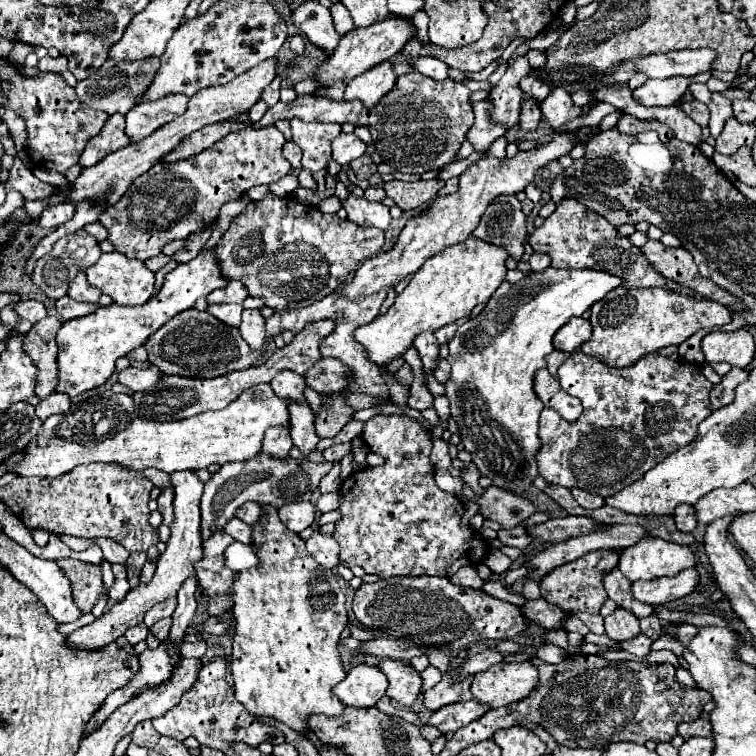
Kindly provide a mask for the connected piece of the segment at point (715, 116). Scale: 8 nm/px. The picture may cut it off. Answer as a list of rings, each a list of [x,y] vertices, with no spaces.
[[[715,91],[711,93],[711,103],[709,103],[709,113],[711,113],[711,119],[709,119],[709,131],[711,131],[711,137],[717,139],[725,121],[731,117],[731,99],[725,97],[723,93]]]

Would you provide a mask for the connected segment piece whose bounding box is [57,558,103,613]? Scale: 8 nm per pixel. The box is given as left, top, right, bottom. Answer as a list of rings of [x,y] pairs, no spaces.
[[[72,558],[59,559],[57,564],[73,583],[75,603],[81,607],[83,613],[91,611],[93,603],[103,593],[101,567]]]

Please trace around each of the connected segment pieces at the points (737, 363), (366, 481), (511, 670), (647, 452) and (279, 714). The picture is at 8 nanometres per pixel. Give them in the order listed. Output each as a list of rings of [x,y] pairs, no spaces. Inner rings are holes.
[[[747,329],[741,331],[715,331],[703,337],[701,351],[709,363],[725,361],[733,367],[745,367],[753,361],[755,343]]]
[[[375,415],[365,421],[361,439],[369,449],[385,459],[379,467],[365,467],[351,473],[339,489],[341,503],[337,511],[341,519],[335,523],[333,537],[337,539],[341,553],[339,559],[349,565],[359,565],[365,573],[375,573],[379,577],[393,577],[393,575],[437,575],[437,577],[451,577],[457,569],[465,565],[479,565],[487,555],[487,543],[483,537],[477,535],[471,527],[463,529],[461,515],[465,511],[463,503],[451,495],[441,491],[435,481],[433,473],[435,467],[429,461],[431,453],[431,437],[421,427],[421,423],[407,415]]]
[[[531,661],[501,663],[499,667],[473,675],[473,699],[489,707],[503,707],[525,699],[537,685],[537,669]]]
[[[575,351],[559,367],[559,383],[569,395],[579,397],[583,401],[583,413],[577,421],[569,423],[563,417],[559,417],[559,413],[553,409],[545,407],[541,411],[541,451],[537,453],[539,475],[553,485],[561,485],[567,489],[579,487],[589,493],[601,495],[603,499],[635,483],[661,459],[689,445],[697,435],[697,425],[711,413],[707,399],[709,391],[713,389],[713,383],[701,375],[695,363],[671,361],[669,357],[661,357],[659,353],[641,357],[633,367],[613,369],[605,367],[597,359],[591,359]]]
[[[265,505],[267,523],[253,525],[253,545],[257,549],[259,567],[241,571],[233,591],[233,613],[235,613],[235,635],[231,653],[231,673],[235,679],[235,699],[253,717],[271,717],[287,727],[295,729],[303,737],[309,737],[309,717],[327,715],[337,717],[345,709],[331,689],[345,679],[337,641],[347,625],[345,595],[339,589],[337,573],[323,571],[313,557],[307,555],[305,543],[297,533],[291,533],[277,517],[277,509]]]

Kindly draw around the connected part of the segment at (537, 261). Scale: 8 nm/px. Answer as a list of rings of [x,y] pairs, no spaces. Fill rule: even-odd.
[[[533,253],[531,259],[529,259],[529,265],[531,265],[533,271],[545,271],[545,269],[551,265],[551,259],[549,259],[549,255]]]

